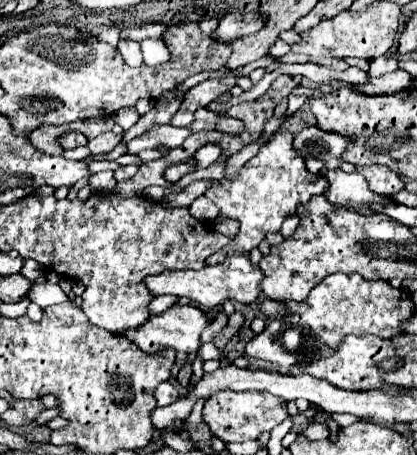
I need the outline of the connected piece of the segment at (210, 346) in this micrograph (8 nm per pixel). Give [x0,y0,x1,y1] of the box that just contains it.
[197,342,222,361]

